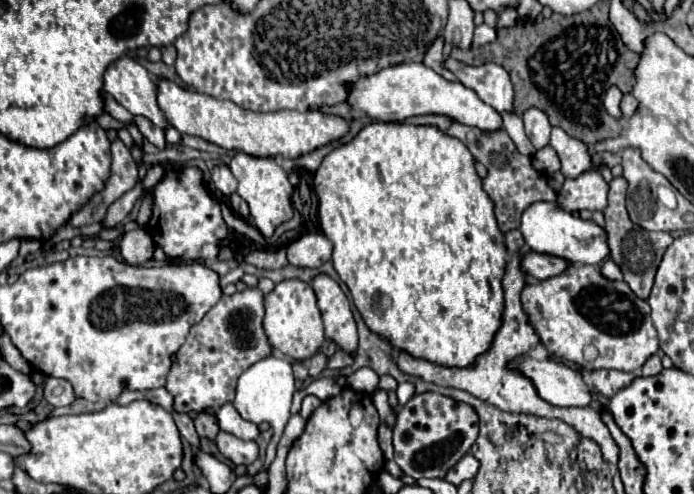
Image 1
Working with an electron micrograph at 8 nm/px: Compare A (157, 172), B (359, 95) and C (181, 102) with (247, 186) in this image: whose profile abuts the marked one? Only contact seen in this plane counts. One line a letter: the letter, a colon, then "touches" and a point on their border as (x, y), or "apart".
A: apart
B: apart
C: touches (256, 156)

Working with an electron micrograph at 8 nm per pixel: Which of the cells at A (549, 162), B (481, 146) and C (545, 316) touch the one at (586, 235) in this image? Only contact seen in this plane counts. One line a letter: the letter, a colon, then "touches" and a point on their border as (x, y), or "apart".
A: apart
B: touches (529, 206)
C: touches (584, 264)

